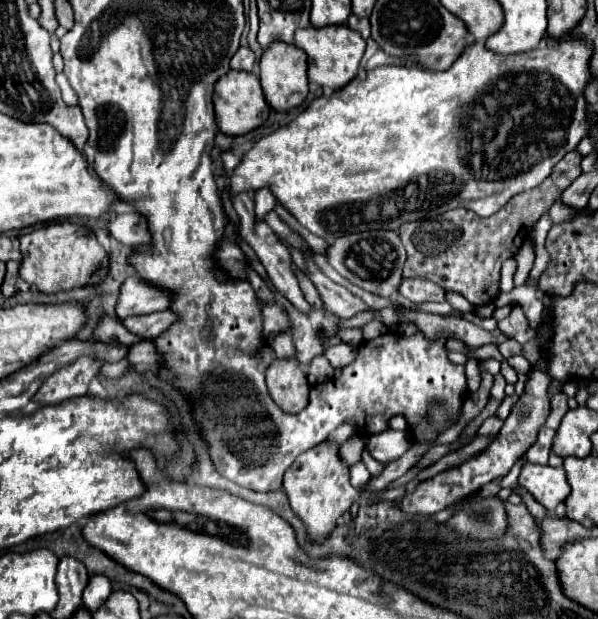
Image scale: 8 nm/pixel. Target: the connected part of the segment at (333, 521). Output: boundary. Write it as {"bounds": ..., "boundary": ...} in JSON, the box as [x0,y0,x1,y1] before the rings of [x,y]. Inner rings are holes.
{"bounds":[283,442,406,544],"boundary":[[[325,442],[307,450],[305,454],[301,454],[301,458],[297,458],[297,462],[293,462],[293,466],[289,466],[289,470],[285,472],[285,478],[283,478],[283,490],[287,492],[291,510],[307,526],[309,540],[319,542],[319,544],[321,544],[321,538],[325,538],[325,534],[329,534],[329,530],[333,530],[333,526],[337,526],[337,520],[351,508],[351,504],[355,504],[355,502],[365,504],[376,498],[383,501],[398,500],[406,492],[405,486],[376,493],[357,492],[349,484],[349,466],[343,464],[337,450],[339,450],[337,446],[325,444]]]}

